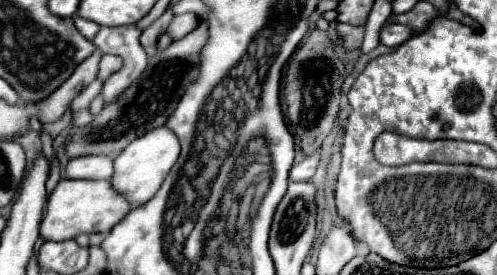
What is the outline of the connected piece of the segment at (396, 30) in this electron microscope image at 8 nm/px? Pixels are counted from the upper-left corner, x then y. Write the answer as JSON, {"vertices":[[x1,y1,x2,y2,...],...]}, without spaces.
{"vertices":[[391,24,391,26,385,26,381,30,381,44,387,44,389,48,395,48,395,46,401,46,403,42,407,42,415,34,417,32,413,28,409,28,409,26]]}

